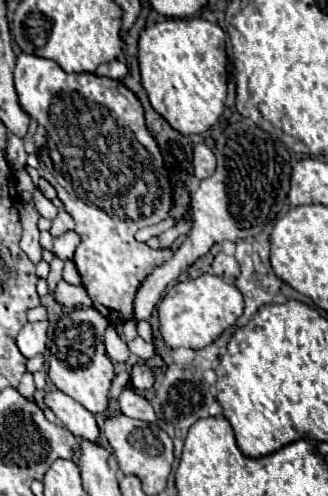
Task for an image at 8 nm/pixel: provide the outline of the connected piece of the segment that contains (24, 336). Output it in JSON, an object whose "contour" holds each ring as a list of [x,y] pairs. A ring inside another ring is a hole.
{"contour":[[[35,321],[27,323],[21,333],[17,335],[17,347],[19,351],[31,359],[47,349],[47,331],[49,331],[49,321]]]}

